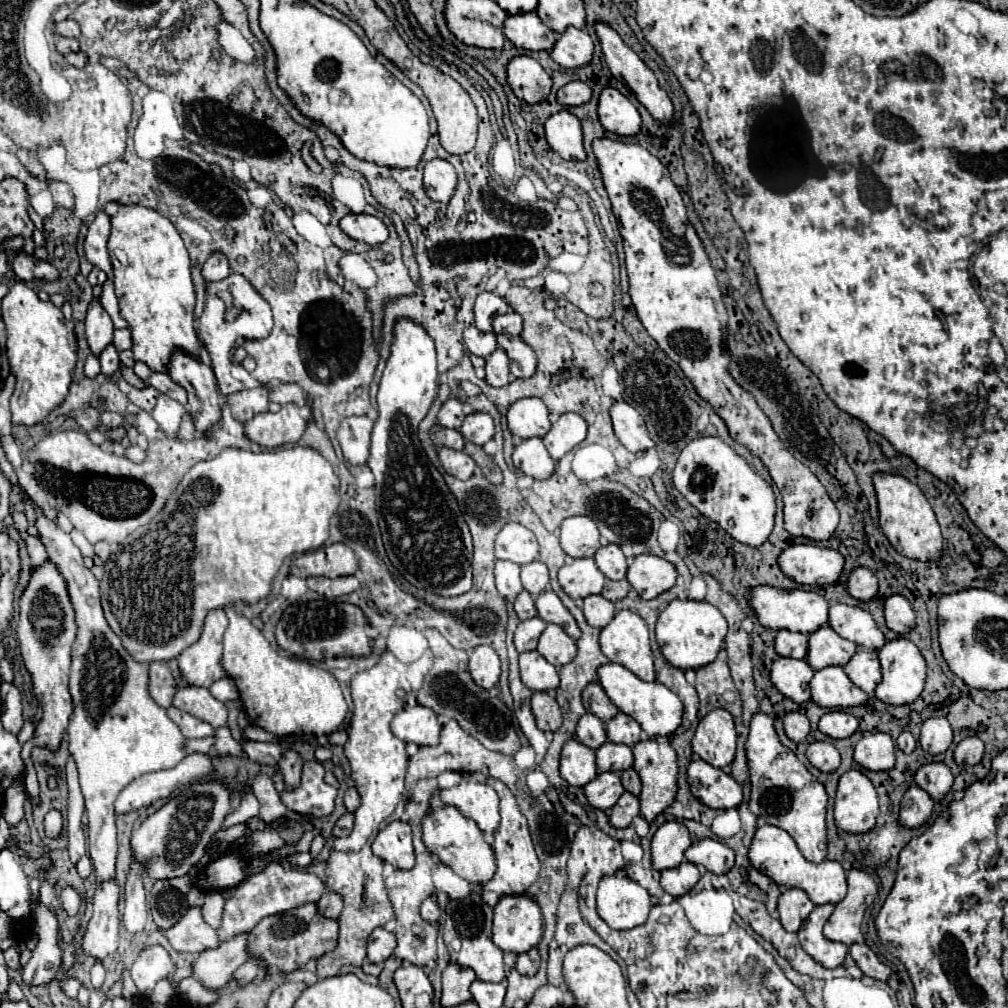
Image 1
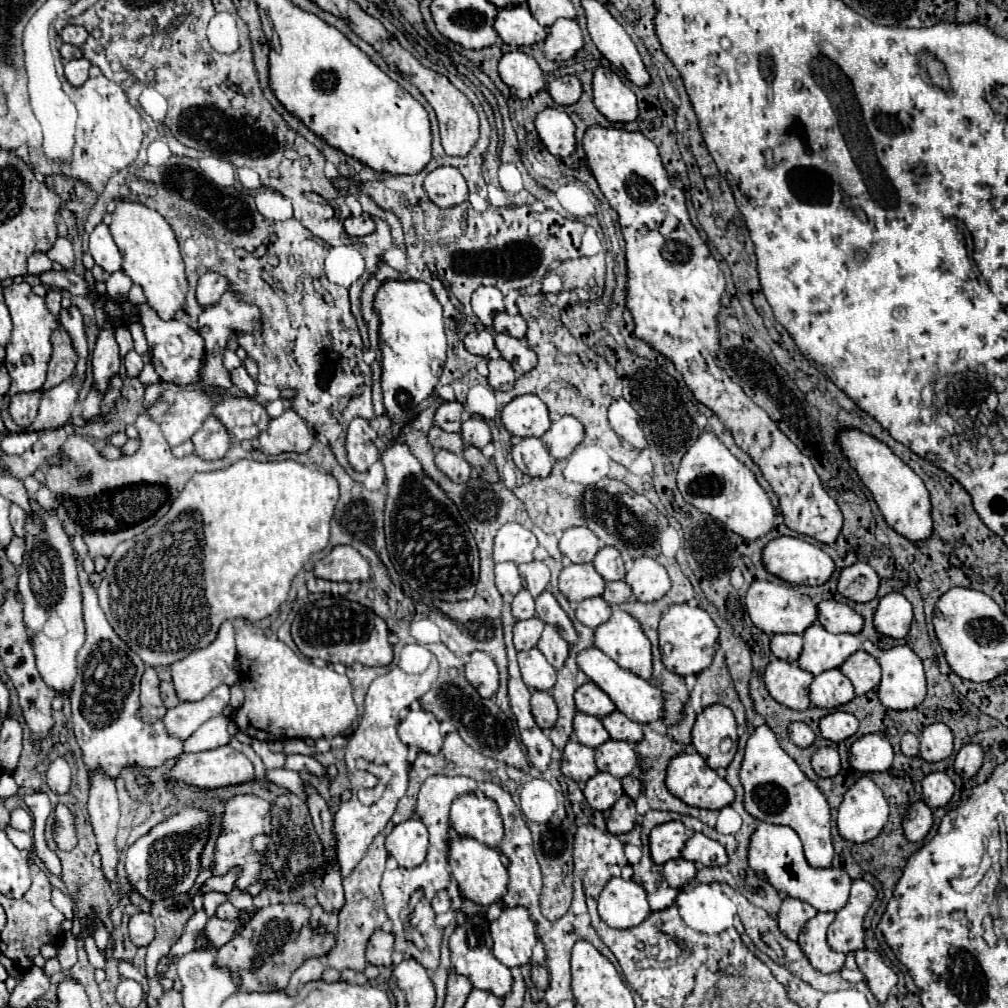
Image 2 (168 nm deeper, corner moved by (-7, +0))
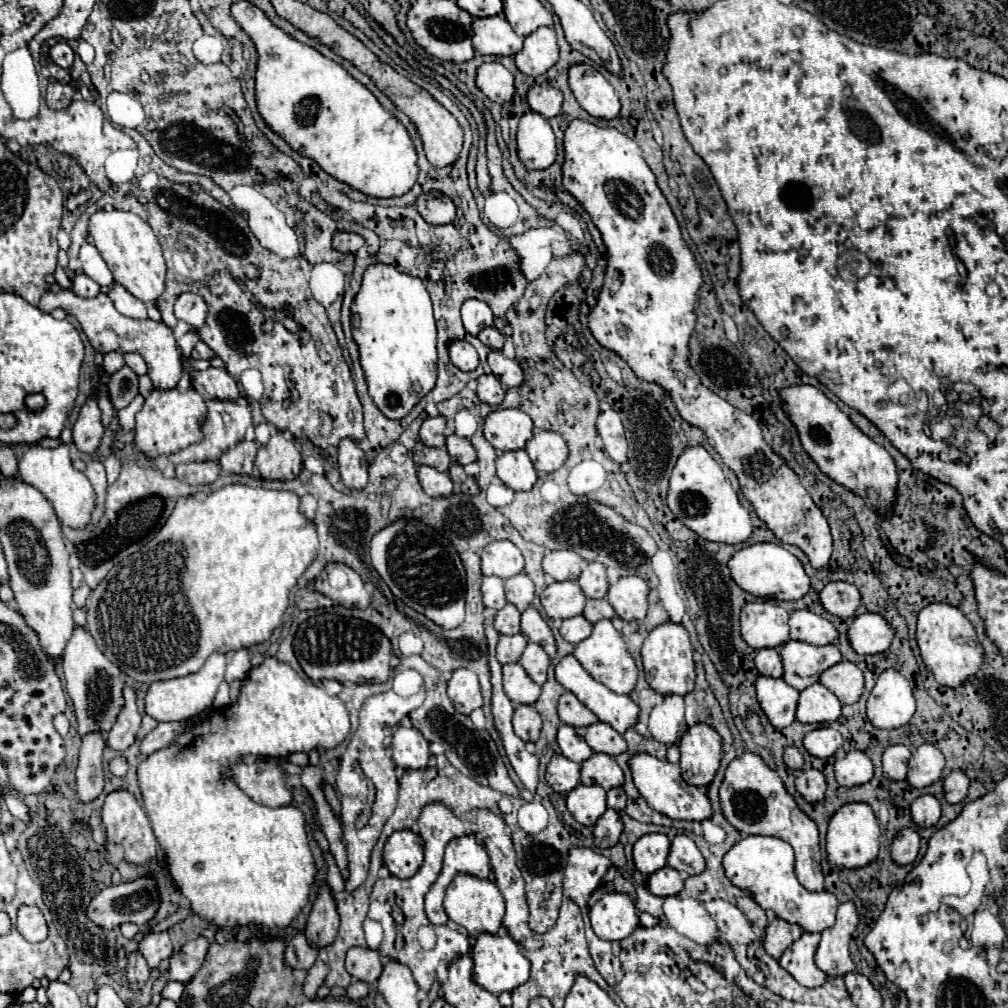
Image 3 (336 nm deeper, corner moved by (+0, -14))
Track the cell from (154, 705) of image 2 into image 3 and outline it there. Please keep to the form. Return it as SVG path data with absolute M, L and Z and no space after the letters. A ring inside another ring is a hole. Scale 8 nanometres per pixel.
M124 688L122 696L124 696L122 712L118 712L118 720L114 722L114 728L110 728L106 738L106 746L116 752L122 752L136 742L136 732L142 722L142 716L136 708L136 692L132 688Z

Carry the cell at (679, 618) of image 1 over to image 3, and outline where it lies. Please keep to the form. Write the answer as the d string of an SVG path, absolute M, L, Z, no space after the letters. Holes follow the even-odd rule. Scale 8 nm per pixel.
M666 622L666 624L660 624L658 628L654 628L642 646L644 676L646 676L646 682L652 686L652 690L656 690L662 696L668 696L668 694L684 696L684 694L692 692L694 680L696 680L692 652L694 650L692 650L692 644L690 644L690 638L688 638L688 632L684 630L684 626Z

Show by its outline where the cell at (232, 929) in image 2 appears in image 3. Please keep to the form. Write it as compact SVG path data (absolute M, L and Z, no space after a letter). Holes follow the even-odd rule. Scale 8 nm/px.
M198 936L196 940L190 940L186 942L180 952L172 954L170 956L170 968L166 972L162 972L156 980L154 980L154 986L152 986L152 1004L158 1006L160 1000L162 1000L162 990L168 982L174 982L174 980L180 980L180 982L188 982L196 972L198 968L202 966L202 960L208 952L208 940L204 936Z

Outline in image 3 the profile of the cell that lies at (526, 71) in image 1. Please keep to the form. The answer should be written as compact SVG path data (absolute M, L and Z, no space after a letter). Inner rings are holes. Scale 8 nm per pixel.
M486 62L476 70L476 86L498 104L510 102L516 88L514 76L500 62Z

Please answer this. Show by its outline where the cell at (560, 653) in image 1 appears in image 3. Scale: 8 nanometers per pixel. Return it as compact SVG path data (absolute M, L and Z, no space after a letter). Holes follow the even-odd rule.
M528 642L524 654L518 660L522 664L522 668L528 672L528 676L536 682L536 684L544 684L546 682L546 672L550 668L550 658L546 656L546 652L542 650L542 646Z

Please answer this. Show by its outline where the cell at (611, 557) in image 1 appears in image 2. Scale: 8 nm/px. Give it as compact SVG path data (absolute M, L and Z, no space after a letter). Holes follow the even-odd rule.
M613 546L601 548L593 560L593 566L605 580L623 580L625 578L625 562L621 558L621 552Z

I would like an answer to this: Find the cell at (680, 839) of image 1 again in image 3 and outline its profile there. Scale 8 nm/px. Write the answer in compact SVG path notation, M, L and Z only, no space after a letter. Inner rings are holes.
M666 834L640 836L632 848L632 858L634 858L636 870L642 872L644 876L660 870L662 866L666 866L668 850L670 850L670 840Z

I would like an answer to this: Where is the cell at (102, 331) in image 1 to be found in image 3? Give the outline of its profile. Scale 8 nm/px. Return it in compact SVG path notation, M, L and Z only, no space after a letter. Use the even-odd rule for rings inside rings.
M90 396L90 400L82 406L80 416L72 428L74 444L84 454L94 454L102 442L104 426L100 422L100 408L96 404L96 398Z

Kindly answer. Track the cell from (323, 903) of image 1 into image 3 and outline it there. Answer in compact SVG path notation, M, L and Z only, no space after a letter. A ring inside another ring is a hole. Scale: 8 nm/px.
M300 932L300 934L294 936L292 942L288 944L288 948L286 948L286 952L284 952L284 960L286 960L286 964L288 964L290 968L310 970L312 964L316 962L316 958L318 958L316 952L318 952L318 950L314 950L314 948L306 942L304 934Z

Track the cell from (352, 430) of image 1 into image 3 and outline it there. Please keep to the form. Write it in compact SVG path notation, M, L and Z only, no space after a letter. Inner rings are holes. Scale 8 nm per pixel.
M344 438L338 444L338 470L348 490L362 490L368 482L366 454L350 438Z

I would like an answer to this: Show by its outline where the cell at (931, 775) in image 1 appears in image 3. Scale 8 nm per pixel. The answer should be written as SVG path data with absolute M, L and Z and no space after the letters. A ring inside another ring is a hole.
M926 794L926 796L920 796L912 802L910 806L910 816L912 816L912 822L920 828L930 828L938 822L940 818L940 802L932 796L932 794Z

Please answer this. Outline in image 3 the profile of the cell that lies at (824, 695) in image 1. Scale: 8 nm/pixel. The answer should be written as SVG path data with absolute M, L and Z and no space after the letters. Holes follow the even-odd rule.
M820 682L804 688L798 698L796 720L810 724L828 724L840 718L840 700Z

